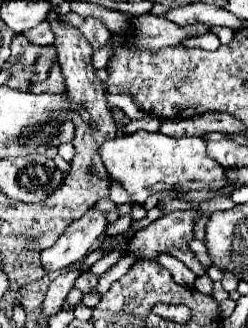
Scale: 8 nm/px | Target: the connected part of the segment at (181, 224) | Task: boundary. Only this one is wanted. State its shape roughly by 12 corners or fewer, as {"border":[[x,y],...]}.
{"border":[[199,208],[165,214],[139,230],[129,252],[167,252],[197,276],[205,266],[188,248]]}

